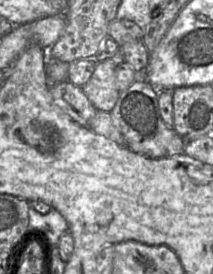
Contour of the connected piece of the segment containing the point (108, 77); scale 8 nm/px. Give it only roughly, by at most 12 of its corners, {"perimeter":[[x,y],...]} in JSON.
{"perimeter":[[97,63],[80,88],[98,111],[110,113],[120,96],[116,65]]}

